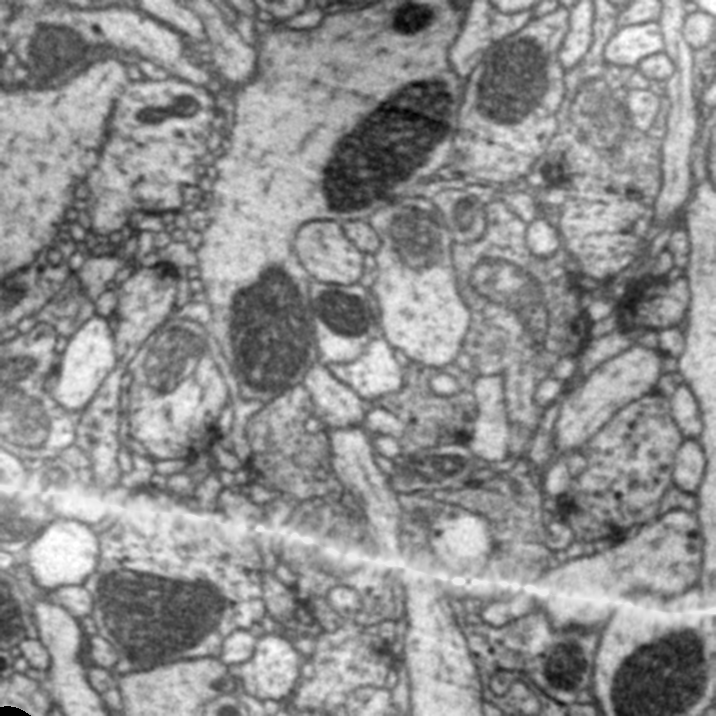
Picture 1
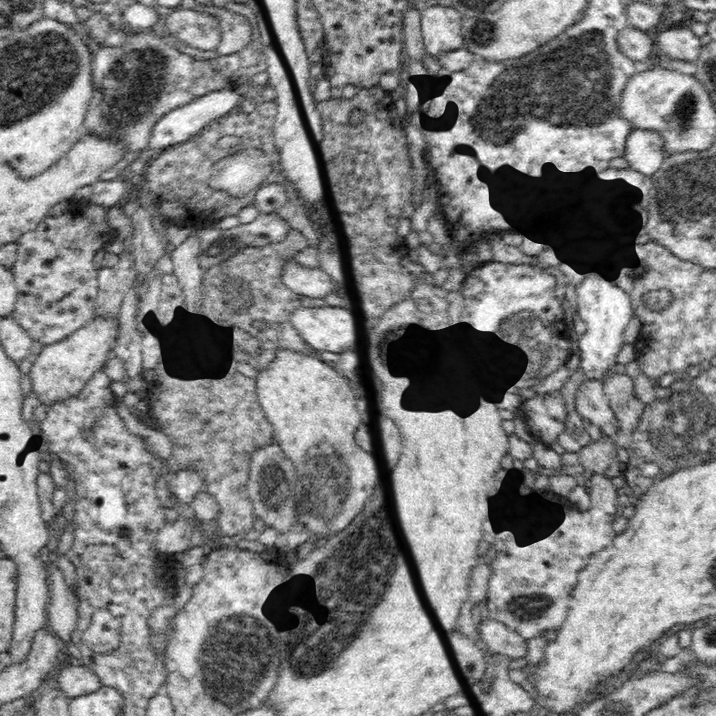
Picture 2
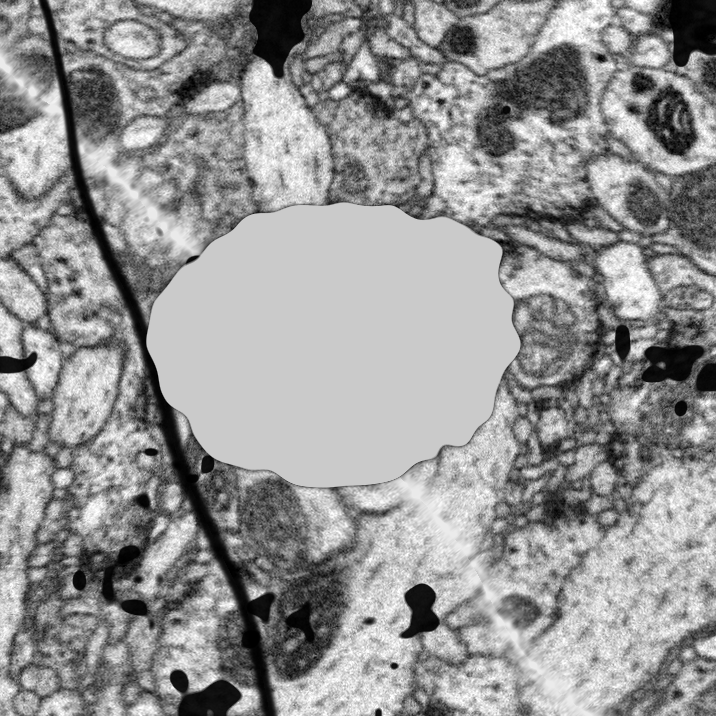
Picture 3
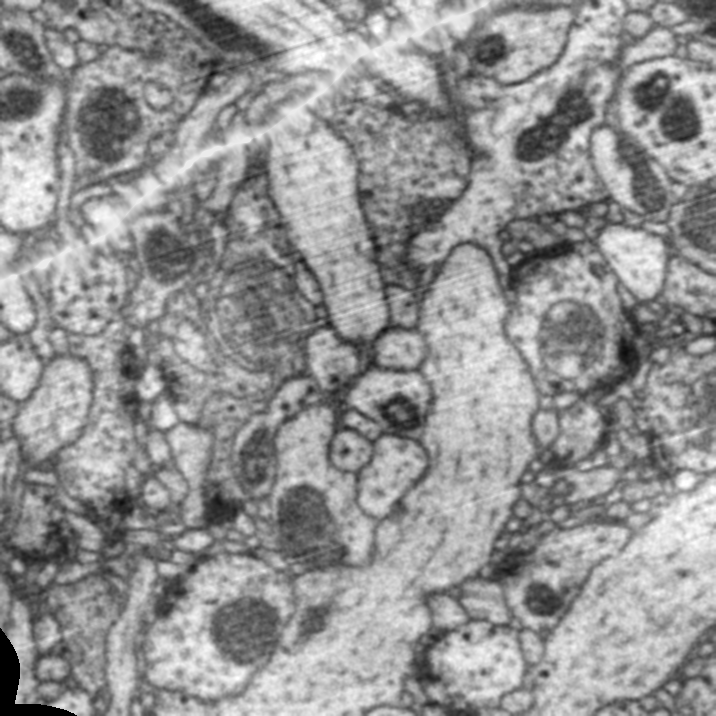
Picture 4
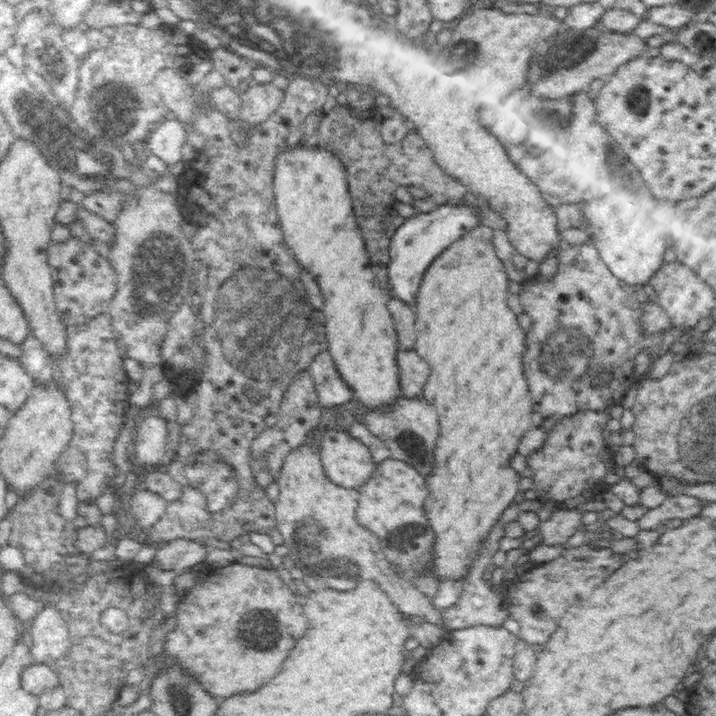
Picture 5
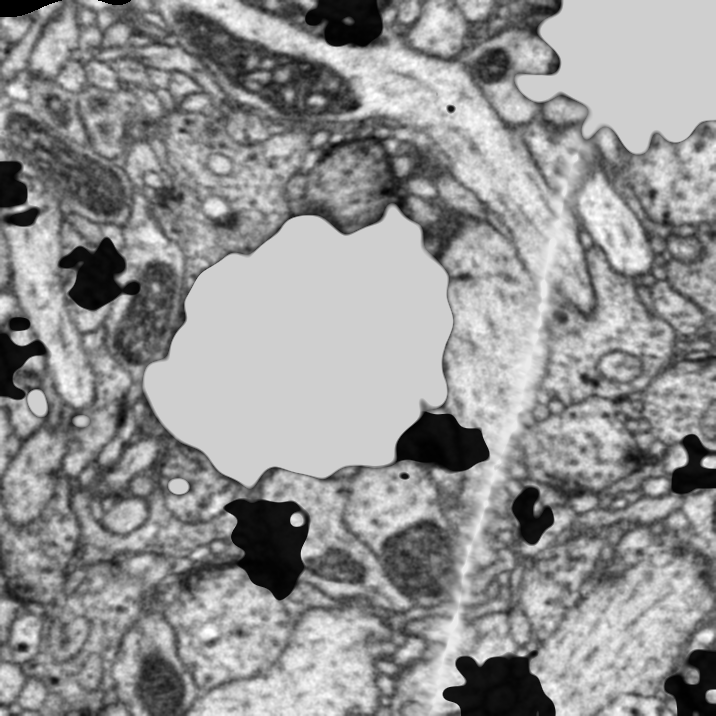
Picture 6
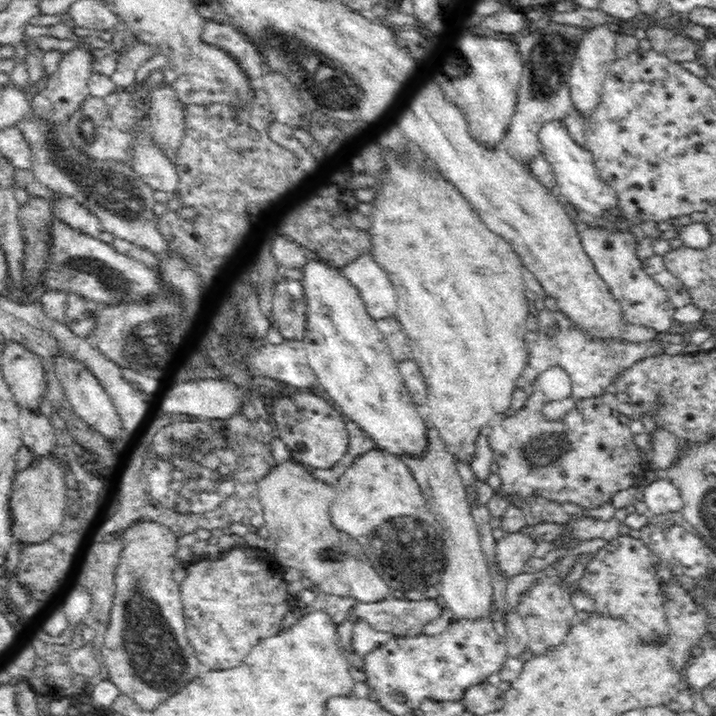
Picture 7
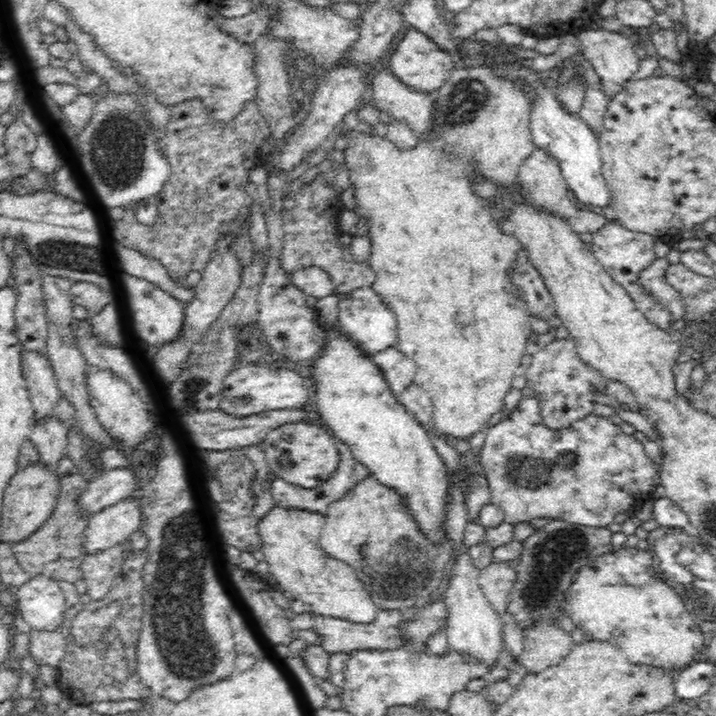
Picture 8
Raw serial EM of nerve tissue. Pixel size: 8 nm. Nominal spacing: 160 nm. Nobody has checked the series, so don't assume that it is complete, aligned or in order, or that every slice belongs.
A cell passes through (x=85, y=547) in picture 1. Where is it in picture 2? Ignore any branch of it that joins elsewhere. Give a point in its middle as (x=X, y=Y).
(x=643, y=149)

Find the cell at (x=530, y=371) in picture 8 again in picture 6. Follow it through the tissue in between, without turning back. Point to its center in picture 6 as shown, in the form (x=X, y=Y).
(x=624, y=324)

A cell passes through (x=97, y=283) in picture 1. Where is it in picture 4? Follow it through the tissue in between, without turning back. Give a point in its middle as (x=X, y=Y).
(x=589, y=485)

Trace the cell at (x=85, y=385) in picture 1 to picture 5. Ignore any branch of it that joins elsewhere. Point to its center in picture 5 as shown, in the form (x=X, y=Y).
(x=633, y=251)

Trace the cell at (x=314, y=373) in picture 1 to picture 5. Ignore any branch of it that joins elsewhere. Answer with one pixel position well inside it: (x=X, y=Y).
(x=414, y=372)

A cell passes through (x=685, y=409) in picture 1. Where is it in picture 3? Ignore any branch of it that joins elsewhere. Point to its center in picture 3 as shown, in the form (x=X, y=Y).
(x=44, y=359)

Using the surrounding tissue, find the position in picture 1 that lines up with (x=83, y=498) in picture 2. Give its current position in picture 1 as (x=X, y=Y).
(x=649, y=227)

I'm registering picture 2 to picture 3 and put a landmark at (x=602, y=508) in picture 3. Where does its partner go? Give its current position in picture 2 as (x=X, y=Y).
(x=609, y=520)

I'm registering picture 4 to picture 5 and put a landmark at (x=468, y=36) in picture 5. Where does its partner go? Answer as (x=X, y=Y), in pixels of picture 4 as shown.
(x=493, y=42)

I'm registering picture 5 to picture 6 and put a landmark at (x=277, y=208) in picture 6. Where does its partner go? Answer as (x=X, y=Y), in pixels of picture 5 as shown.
(x=289, y=186)

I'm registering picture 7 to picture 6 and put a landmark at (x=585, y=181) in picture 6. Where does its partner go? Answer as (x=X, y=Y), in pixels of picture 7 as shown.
(x=566, y=175)

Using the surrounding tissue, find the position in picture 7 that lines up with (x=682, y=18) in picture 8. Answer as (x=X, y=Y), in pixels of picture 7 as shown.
(x=668, y=5)

